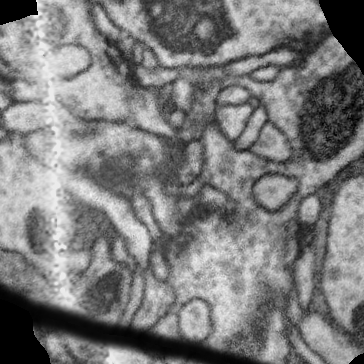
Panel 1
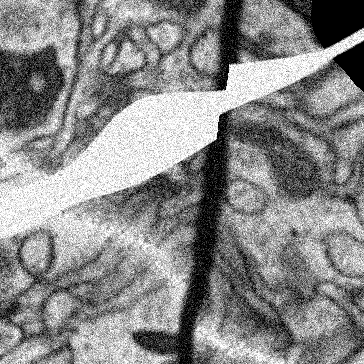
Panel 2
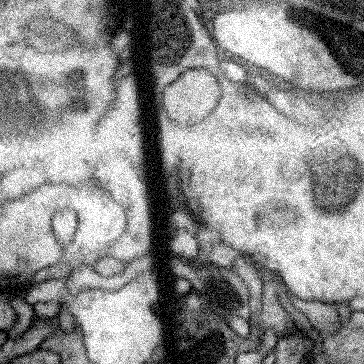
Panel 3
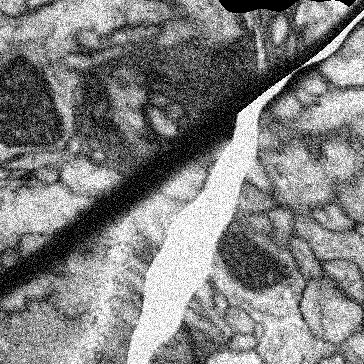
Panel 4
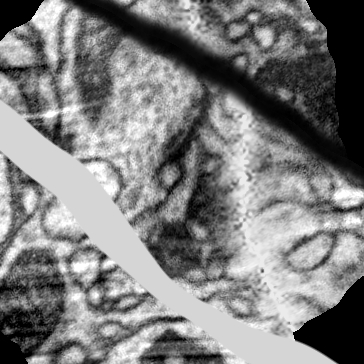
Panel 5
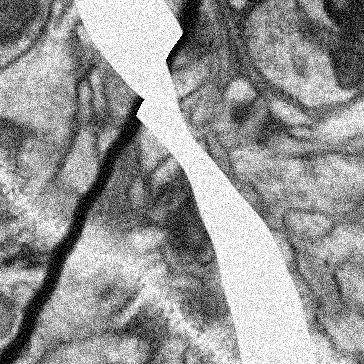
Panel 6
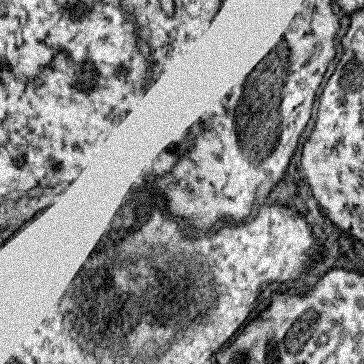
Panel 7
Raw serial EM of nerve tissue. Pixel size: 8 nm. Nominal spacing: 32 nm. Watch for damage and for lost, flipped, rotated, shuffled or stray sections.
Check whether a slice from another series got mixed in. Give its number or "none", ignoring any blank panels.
7

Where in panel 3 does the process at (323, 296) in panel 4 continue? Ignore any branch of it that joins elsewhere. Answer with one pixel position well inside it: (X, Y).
(361, 345)

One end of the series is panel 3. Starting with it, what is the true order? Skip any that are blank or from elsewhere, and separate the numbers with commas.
3, 5, 2, 1, 6, 4

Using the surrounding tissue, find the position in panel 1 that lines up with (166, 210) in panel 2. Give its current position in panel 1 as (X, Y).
(141, 180)

